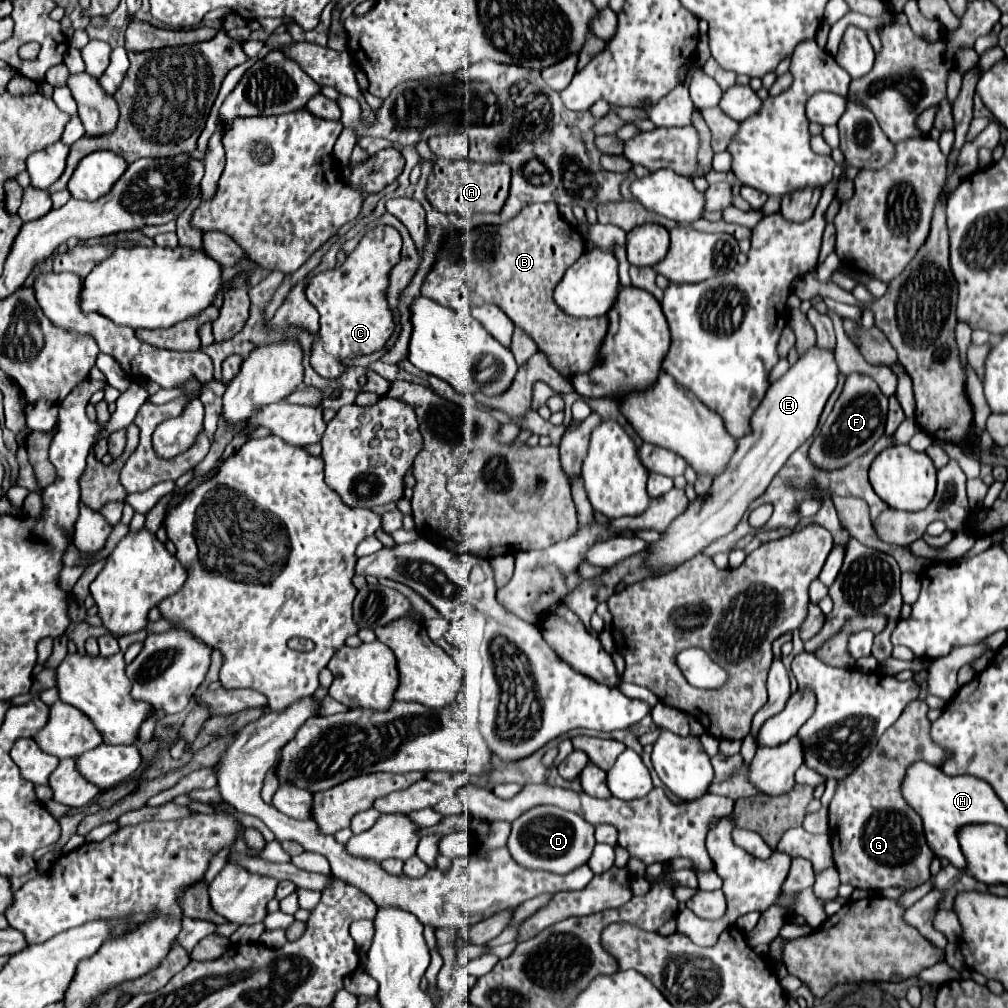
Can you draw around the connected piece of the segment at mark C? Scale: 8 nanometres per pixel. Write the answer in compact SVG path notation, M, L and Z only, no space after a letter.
M376 226L364 234L340 268L316 274L306 286L308 302L320 312L320 330L310 350L310 366L322 378L336 380L346 370L344 360L378 352L394 332L394 316L386 290L390 270L400 262L402 236L392 226Z

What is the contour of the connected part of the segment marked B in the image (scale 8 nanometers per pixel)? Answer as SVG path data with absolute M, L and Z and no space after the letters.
M554 202L532 204L506 226L480 226L468 234L450 234L422 286L422 294L454 312L496 304L538 344L550 366L568 378L576 372L588 372L596 364L600 344L608 332L606 316L572 318L552 298L556 284L582 252L582 234L576 226L562 220Z

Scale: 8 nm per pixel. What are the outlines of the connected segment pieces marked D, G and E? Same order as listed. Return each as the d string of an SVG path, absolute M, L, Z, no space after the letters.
M536 806L524 812L512 822L512 832L508 836L508 852L520 866L554 874L568 874L576 866L588 864L594 844L594 826L558 806Z
M910 702L894 726L882 734L870 756L850 778L842 778L830 802L830 842L842 884L858 890L886 890L892 886L916 888L930 880L934 852L928 848L920 816L906 806L900 784L906 768L918 760L942 766L944 752L930 740L928 704Z
M814 346L802 358L798 358L798 362L778 382L768 388L764 400L750 420L750 434L738 440L736 452L730 458L726 470L718 478L714 478L710 490L704 496L698 494L698 498L688 504L686 512L682 512L682 516L678 516L670 524L670 530L662 532L662 538L658 542L648 544L648 556L644 564L652 572L652 576L662 572L664 568L678 568L682 562L694 558L712 542L736 528L748 506L764 494L790 454L814 434L824 404L836 388L836 380L838 366L834 352Z

